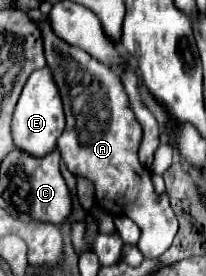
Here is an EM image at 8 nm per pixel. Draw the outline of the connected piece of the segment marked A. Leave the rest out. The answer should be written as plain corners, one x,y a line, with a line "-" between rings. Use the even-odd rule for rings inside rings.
46,19
36,21
44,37
46,65
52,69
56,87
60,91
66,115
66,129
58,139
62,161
74,175
88,177
96,189
98,205
108,213
128,215
140,227
138,247
146,259
158,259
170,245
178,231
176,215
168,203
168,195
154,193
150,171
138,161
138,145
142,137
140,123
128,107
128,97
118,73
92,59
84,49
68,45
52,33

